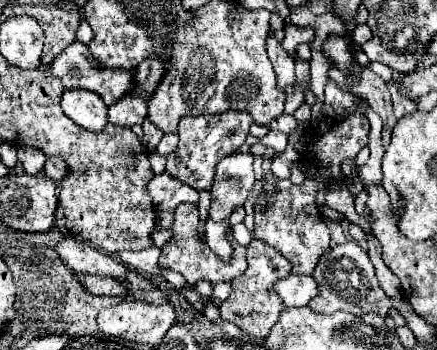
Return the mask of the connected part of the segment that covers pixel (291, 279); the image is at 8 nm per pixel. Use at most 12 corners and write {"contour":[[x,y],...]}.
{"contour":[[287,275],[275,283],[285,307],[305,307],[317,295],[307,275]]}

